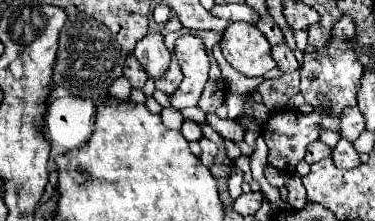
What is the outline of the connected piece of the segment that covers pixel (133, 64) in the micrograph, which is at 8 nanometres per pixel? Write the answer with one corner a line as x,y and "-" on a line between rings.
131,52
131,56
125,60
123,74
131,80
131,86
135,86
135,88
143,88
145,82
147,82
147,78
149,78
149,74
141,68
141,64
139,64
139,60
133,56
133,52

